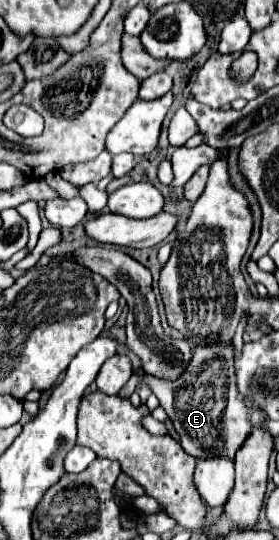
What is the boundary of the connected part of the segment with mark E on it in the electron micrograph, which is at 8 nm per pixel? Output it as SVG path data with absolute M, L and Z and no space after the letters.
M211 341L211 345L197 345L193 349L193 357L179 381L163 381L151 375L141 377L141 381L153 389L161 407L169 415L175 431L179 433L181 447L193 457L235 457L251 431L247 417L249 407L239 397L233 361L233 343L219 345L219 341Z

